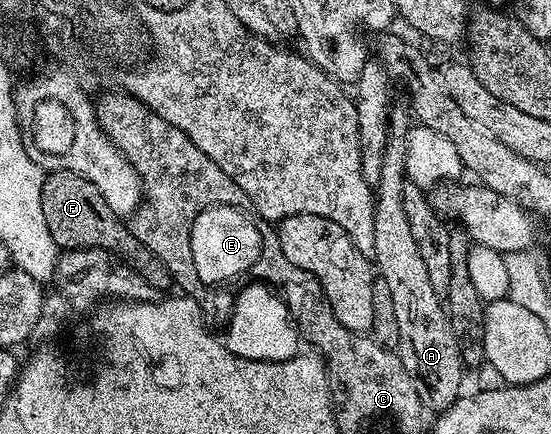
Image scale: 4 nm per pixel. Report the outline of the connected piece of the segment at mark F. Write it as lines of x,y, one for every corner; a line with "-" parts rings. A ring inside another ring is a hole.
56,169
47,172
42,178
42,206
44,207
44,223
48,231
52,231
52,239
59,250
68,249
107,249
116,257
121,257
130,268
159,291
171,288
170,272
136,235
132,235
129,224
114,214
112,207
104,203
104,195
96,191
88,179
76,175
67,169

